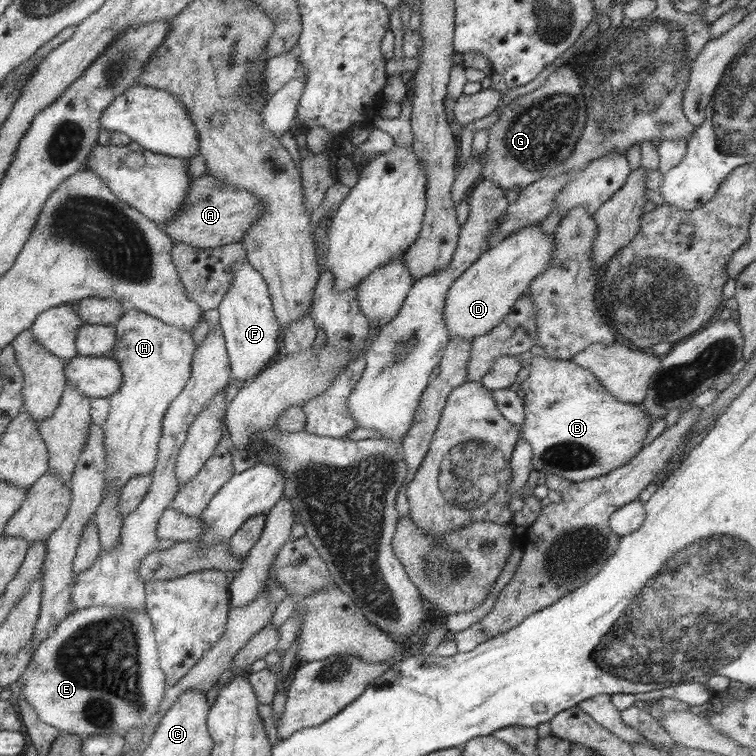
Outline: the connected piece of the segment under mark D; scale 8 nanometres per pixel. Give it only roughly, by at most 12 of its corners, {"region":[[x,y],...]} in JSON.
{"region":[[537,222],[481,253],[447,289],[449,337],[497,326],[554,256]]}

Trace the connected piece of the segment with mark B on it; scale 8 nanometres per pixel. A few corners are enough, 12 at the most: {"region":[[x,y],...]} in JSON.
{"region":[[535,353],[519,383],[531,466],[624,465],[651,420],[589,370]]}

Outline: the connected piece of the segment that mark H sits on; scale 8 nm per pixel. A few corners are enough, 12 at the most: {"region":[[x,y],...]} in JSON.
{"region":[[128,305],[101,426],[104,490],[151,474],[185,386],[189,332]]}

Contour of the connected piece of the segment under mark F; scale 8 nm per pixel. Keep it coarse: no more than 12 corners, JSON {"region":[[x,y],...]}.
{"region":[[232,265],[217,305],[230,378],[249,382],[277,352],[265,279]]}

